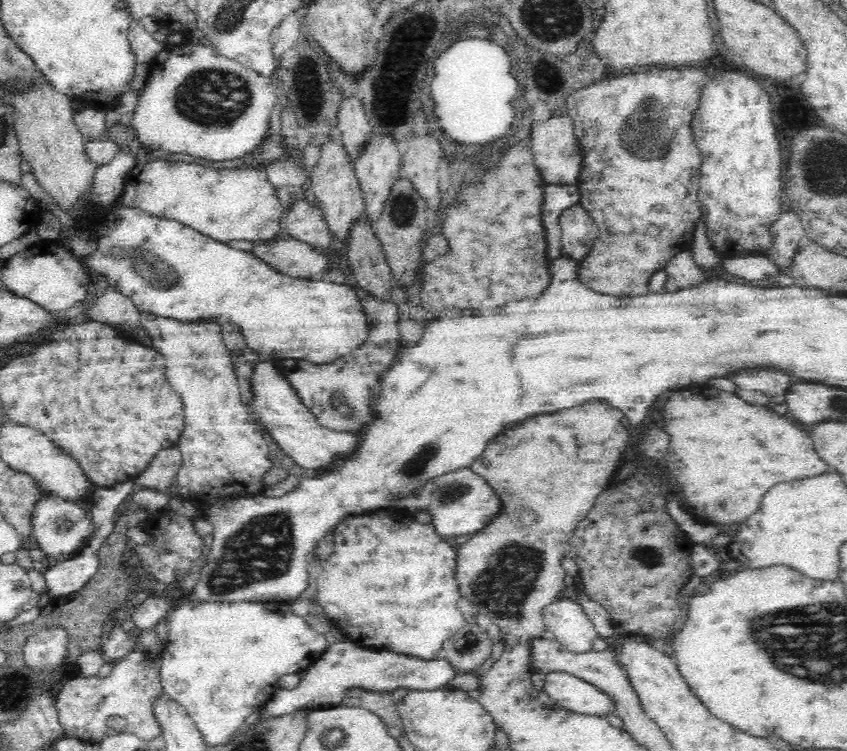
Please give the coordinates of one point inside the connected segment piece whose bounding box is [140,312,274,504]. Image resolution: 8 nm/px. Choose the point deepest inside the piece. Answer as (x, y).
(222, 447)

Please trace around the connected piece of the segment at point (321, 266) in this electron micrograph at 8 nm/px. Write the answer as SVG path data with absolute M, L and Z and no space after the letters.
M292 238L256 245L252 253L274 268L274 271L290 277L310 279L312 274L329 270L328 260L321 252Z

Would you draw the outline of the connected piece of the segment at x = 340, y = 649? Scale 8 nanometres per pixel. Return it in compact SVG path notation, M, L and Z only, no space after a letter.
M337 640L307 668L306 676L296 688L278 688L272 700L262 706L262 718L296 714L298 710L329 708L340 704L343 694L350 687L360 687L370 691L392 692L396 688L406 690L438 690L448 684L459 672L443 656L424 660L418 657L396 654L392 651L376 650L348 640Z

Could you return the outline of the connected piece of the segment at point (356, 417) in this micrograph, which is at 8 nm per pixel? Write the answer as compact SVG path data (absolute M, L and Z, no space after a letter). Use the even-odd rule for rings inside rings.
M362 294L359 300L370 330L364 344L356 347L354 352L328 364L311 364L307 361L302 364L300 360L282 360L280 364L275 362L279 375L300 398L300 403L308 408L322 426L337 432L361 433L376 418L380 378L384 378L399 353L400 330L397 325L399 314L396 304L390 300L376 301L374 297L366 294ZM334 396L340 398L344 405L348 405L350 412L340 412L335 406Z

